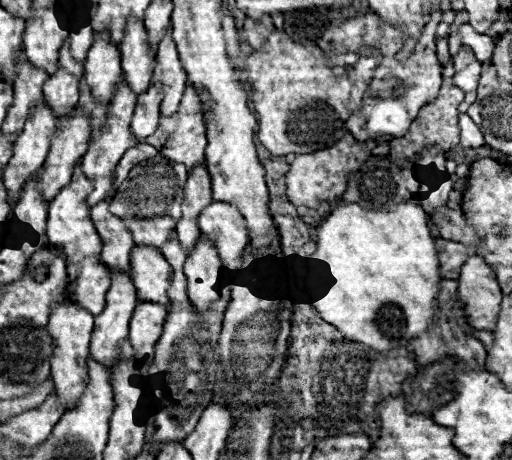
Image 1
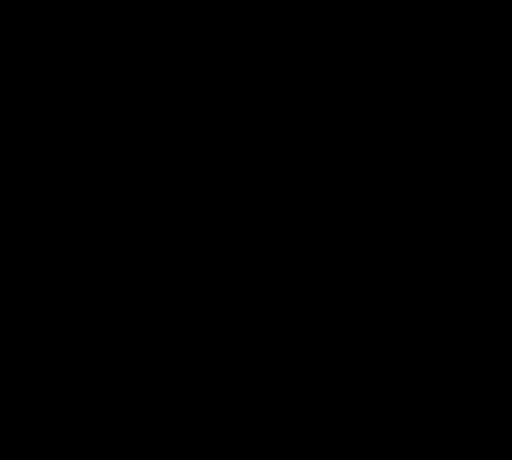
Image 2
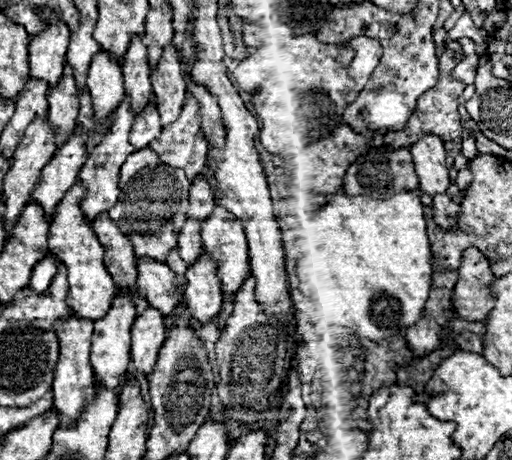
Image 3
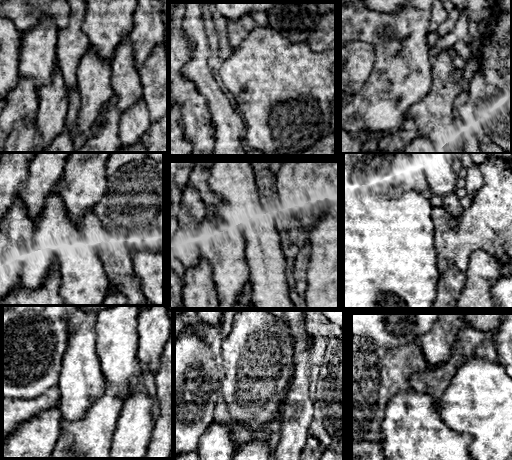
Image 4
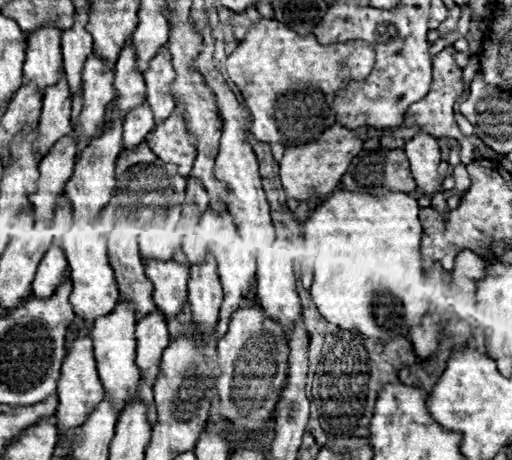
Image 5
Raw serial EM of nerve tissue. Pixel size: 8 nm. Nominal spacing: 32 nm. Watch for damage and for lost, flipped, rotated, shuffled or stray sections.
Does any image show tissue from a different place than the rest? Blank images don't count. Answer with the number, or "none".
none

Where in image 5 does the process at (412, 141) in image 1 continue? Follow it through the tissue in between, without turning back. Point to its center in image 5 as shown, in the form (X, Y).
(436, 114)

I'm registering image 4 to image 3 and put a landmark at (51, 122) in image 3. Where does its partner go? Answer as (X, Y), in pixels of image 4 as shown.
(40, 116)

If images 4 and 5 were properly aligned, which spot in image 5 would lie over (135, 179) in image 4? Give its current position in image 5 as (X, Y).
(144, 179)

